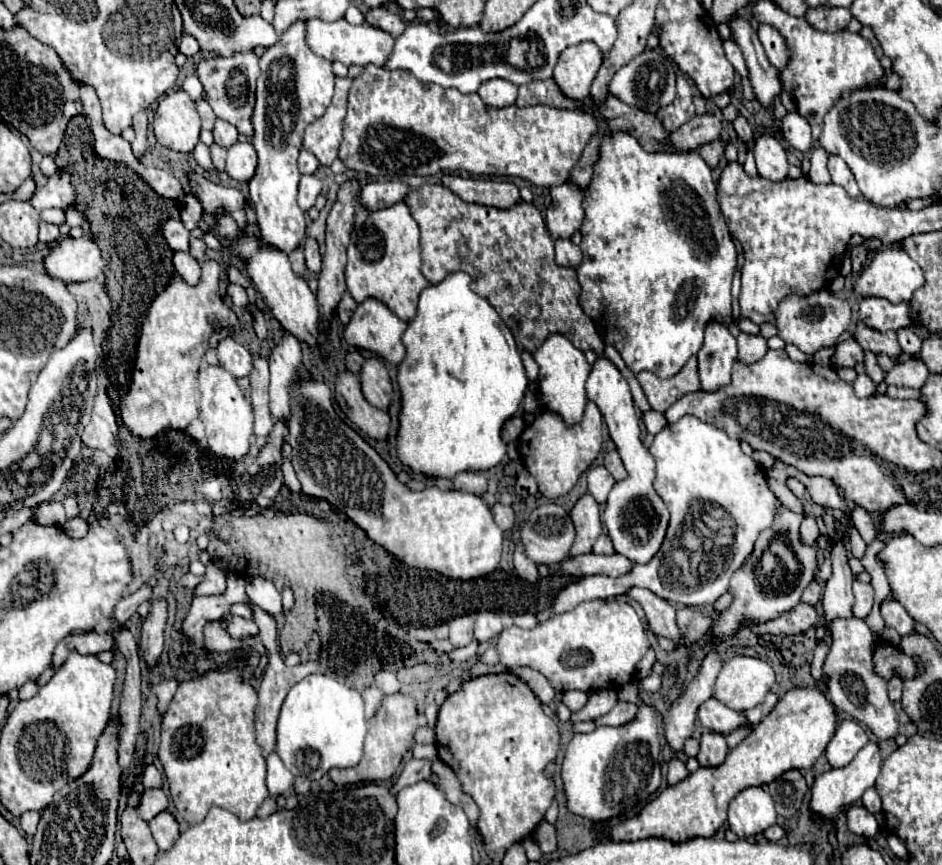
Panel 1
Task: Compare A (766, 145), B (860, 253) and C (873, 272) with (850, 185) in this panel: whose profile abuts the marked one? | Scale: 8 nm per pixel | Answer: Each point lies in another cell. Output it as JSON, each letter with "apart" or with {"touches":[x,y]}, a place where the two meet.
{"A":"apart","B":"apart","C":"apart"}

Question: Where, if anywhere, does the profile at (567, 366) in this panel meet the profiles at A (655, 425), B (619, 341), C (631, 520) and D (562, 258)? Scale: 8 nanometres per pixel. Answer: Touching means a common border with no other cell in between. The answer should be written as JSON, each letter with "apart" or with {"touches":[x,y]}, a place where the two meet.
{"A":"apart","B":"apart","C":{"touches":[585,384]},"D":"apart"}

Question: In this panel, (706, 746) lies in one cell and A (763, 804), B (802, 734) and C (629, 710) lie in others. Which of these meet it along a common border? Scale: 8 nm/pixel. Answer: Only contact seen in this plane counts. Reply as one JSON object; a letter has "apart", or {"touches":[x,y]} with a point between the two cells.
{"A":"apart","B":{"touches":[717,766]},"C":"apart"}

